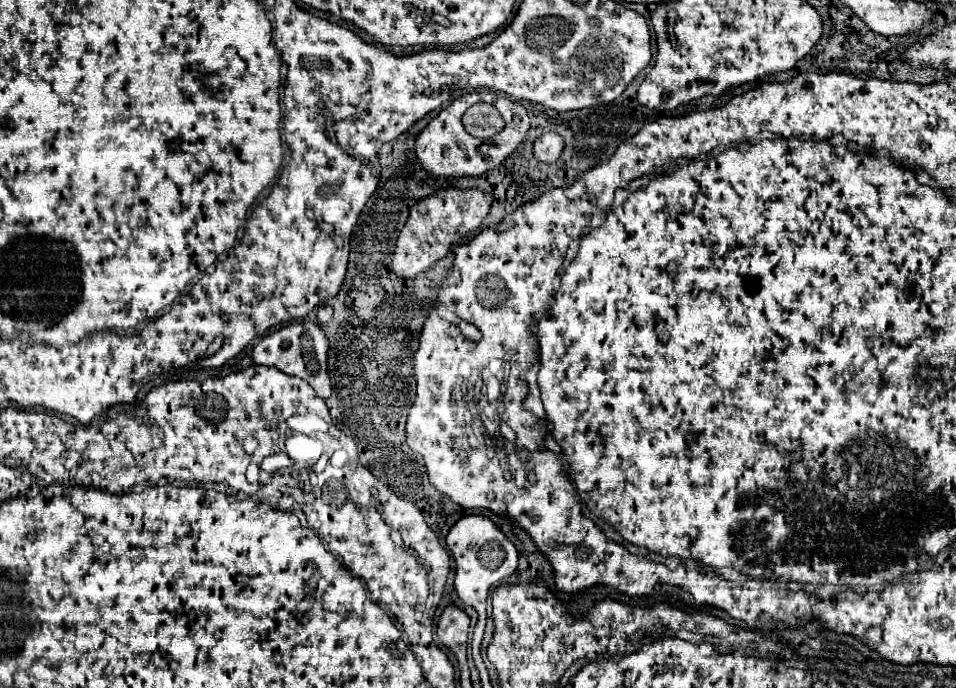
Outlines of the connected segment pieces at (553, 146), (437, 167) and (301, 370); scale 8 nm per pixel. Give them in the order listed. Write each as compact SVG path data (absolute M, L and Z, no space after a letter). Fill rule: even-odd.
M544 133L534 143L536 159L540 159L542 163L554 163L554 161L558 161L562 149L564 149L564 139L560 135L556 135L556 133Z
M482 91L482 93L468 93L468 95L462 95L456 101L452 101L446 109L440 111L440 115L436 115L428 123L428 127L416 139L416 155L418 155L418 161L422 163L422 167L428 173L434 173L434 175L440 175L440 177L450 177L450 175L482 175L482 173L498 167L512 151L516 151L516 147L526 137L528 129L530 129L528 113L526 113L526 109L518 101L512 101L506 95L492 95L492 93L486 93L486 91ZM478 101L492 103L496 109L500 109L500 113L504 115L504 119L508 123L506 131L500 133L500 135L494 135L490 141L482 141L478 137L472 137L470 133L464 131L464 125L462 125L464 111L470 105L478 103Z
M300 319L294 321L270 335L266 335L262 341L258 341L252 349L252 359L258 365L276 367L284 371L286 375L294 375L298 379L304 379L312 385L318 397L328 399L330 397L330 375L328 375L328 337L322 331L322 327L316 321Z

